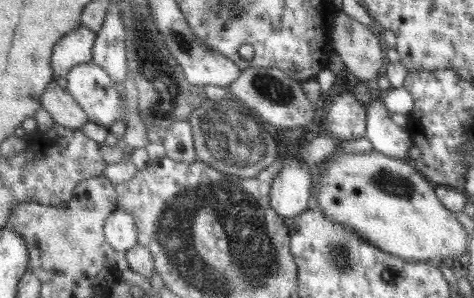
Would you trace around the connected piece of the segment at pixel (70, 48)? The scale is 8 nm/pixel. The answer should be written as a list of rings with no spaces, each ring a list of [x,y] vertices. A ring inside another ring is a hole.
[[[80,26],[55,44],[52,66],[55,74],[65,77],[79,64],[92,61],[92,49],[96,44],[96,33]]]

